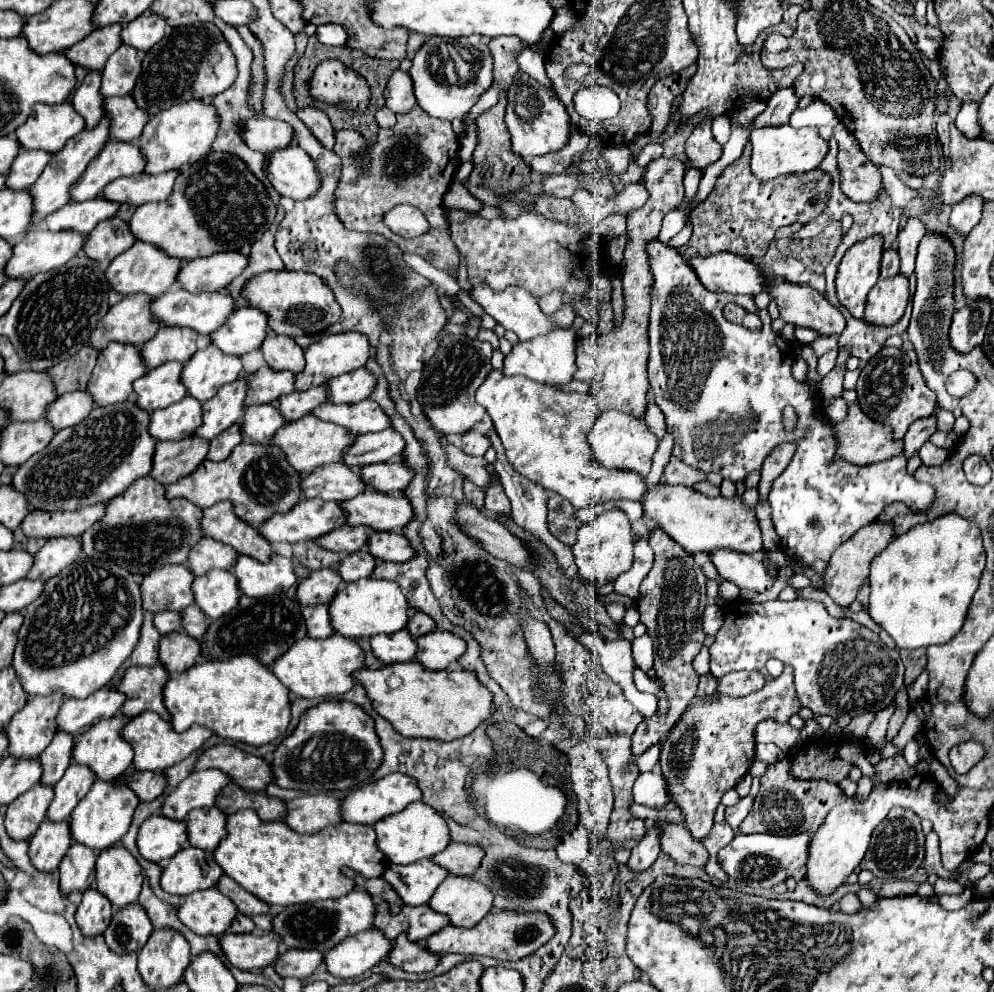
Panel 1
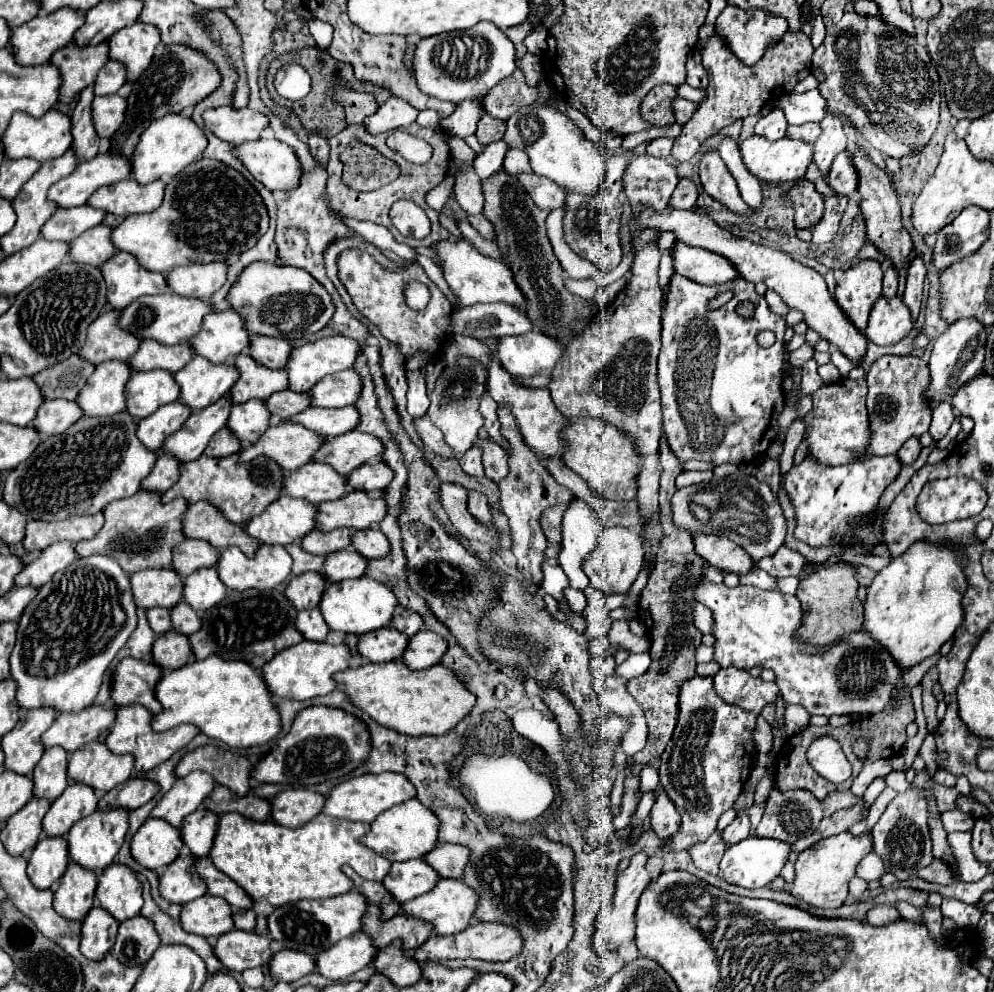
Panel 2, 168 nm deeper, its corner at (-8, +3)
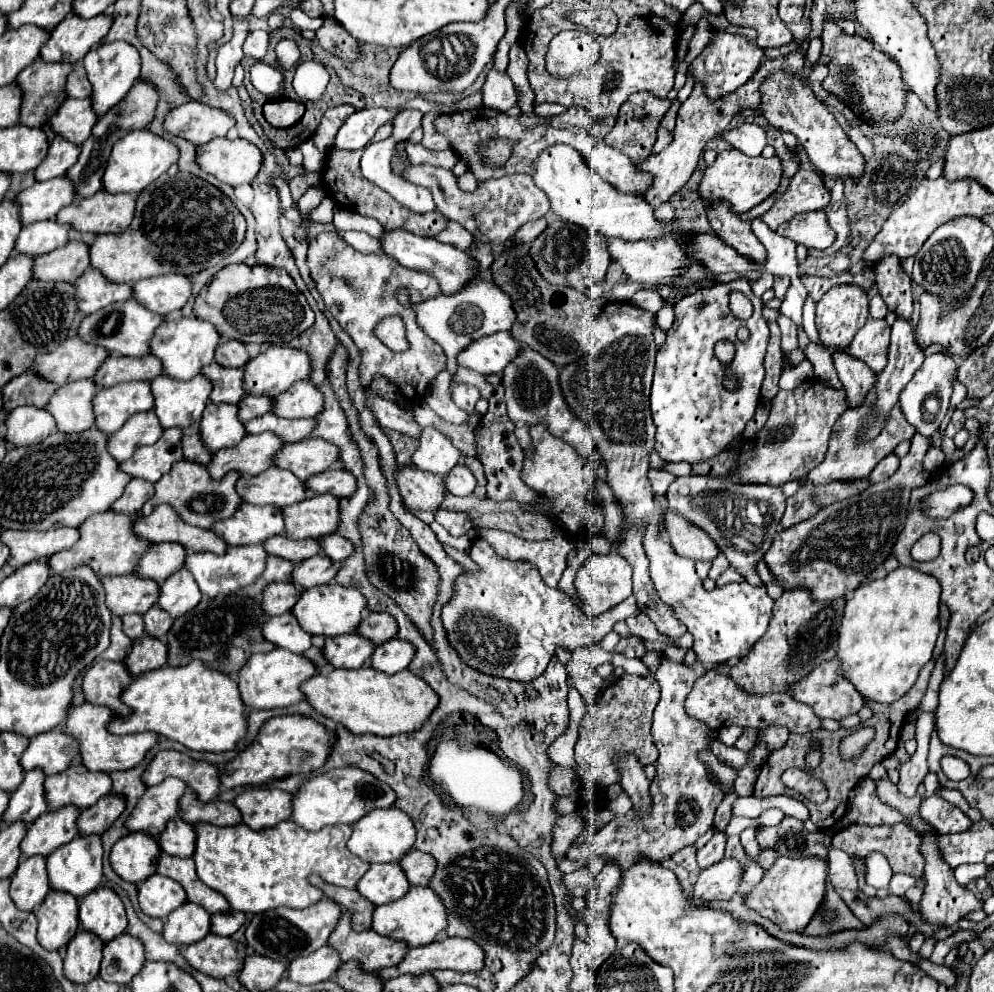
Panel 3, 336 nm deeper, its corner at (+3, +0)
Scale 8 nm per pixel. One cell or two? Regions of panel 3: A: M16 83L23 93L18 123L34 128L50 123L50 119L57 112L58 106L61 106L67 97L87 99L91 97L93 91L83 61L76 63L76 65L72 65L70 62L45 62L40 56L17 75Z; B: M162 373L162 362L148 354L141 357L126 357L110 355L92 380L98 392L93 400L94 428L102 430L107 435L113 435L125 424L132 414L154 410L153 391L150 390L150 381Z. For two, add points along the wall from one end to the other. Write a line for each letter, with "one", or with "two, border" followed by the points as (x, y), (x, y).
A: two, border (74, 65), (65, 79), (65, 92), (68, 96)
B: two, border (149, 381), (146, 379), (123, 381), (98, 389)

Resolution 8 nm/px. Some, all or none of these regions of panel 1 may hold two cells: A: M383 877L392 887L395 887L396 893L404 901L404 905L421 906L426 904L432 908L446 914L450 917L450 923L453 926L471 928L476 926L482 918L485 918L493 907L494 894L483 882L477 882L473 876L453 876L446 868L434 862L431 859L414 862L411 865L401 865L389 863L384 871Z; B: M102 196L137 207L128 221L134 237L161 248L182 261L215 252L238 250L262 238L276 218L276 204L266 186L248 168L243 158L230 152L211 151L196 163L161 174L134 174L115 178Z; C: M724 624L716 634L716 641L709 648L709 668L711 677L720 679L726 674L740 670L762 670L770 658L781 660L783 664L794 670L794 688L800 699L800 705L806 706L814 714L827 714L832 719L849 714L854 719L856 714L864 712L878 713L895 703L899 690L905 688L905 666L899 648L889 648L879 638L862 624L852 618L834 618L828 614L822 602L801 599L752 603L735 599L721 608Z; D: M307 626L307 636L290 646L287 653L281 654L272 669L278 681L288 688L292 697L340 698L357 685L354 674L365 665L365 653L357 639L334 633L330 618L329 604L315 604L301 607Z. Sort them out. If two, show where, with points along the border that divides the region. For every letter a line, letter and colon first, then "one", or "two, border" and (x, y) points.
A: two, border (450, 875), (437, 886), (427, 904)
B: two, border (181, 169), (168, 197), (161, 201), (142, 203), (137, 207)
C: one
D: two, border (333, 633), (323, 638), (307, 636)

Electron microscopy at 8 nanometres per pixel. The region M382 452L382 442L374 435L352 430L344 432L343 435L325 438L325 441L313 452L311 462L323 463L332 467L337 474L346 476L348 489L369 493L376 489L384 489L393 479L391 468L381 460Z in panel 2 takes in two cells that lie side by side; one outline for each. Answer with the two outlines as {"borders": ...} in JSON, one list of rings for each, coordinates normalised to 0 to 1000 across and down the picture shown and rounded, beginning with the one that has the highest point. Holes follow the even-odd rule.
{"borders":[[[[354,433],[327,442],[315,456],[313,466],[325,467],[334,471],[339,478],[350,480],[366,467],[383,464],[384,456],[384,446],[376,439]]],[[[377,464],[377,466],[366,467],[356,475],[348,480],[348,487],[350,493],[357,495],[378,495],[384,494],[395,483],[393,472],[386,468],[384,464]]]]}

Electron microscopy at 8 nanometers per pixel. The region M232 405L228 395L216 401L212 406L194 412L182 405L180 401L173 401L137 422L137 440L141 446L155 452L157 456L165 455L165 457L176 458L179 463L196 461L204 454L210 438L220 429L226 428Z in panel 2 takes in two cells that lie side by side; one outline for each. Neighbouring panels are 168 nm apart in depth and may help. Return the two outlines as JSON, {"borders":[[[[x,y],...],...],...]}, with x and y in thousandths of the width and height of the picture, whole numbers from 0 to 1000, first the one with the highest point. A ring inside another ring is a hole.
{"borders":[[[[228,398],[205,413],[195,414],[181,433],[166,443],[156,458],[177,462],[180,467],[197,465],[205,458],[211,442],[221,432],[227,431],[233,408]]],[[[181,404],[164,408],[149,420],[138,425],[138,444],[146,453],[157,456],[170,439],[183,431],[192,416],[194,414],[183,408]]]]}

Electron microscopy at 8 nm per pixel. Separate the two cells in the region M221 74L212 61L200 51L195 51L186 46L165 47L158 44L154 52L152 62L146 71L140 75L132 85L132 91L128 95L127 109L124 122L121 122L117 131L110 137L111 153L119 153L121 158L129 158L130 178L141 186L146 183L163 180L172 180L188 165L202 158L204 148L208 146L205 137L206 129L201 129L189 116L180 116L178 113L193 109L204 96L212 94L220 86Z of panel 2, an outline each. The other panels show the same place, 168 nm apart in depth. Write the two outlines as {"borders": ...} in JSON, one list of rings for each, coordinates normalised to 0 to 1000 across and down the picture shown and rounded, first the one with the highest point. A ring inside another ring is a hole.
{"borders":[[[[159,44],[153,63],[147,72],[133,86],[129,96],[125,123],[111,138],[112,154],[120,154],[122,159],[130,159],[137,149],[138,140],[151,124],[173,114],[183,114],[194,110],[205,97],[213,95],[221,87],[222,75],[213,61],[201,51],[187,46],[166,47]]],[[[173,114],[157,120],[138,140],[137,149],[130,157],[131,179],[142,188],[157,181],[173,181],[189,166],[203,159],[203,153],[209,147],[206,133],[207,130],[202,130],[190,117]]]]}

